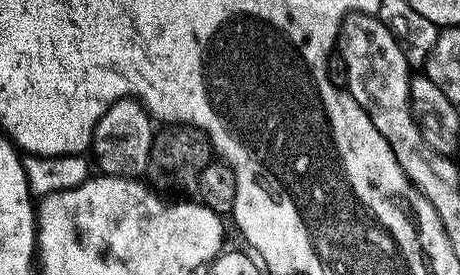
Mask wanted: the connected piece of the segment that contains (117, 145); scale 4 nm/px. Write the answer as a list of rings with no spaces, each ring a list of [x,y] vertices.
[[[121,98],[107,108],[107,112],[97,121],[97,127],[91,139],[91,162],[94,167],[102,170],[102,175],[113,180],[137,180],[148,171],[151,144],[155,133],[151,115],[135,98]]]

